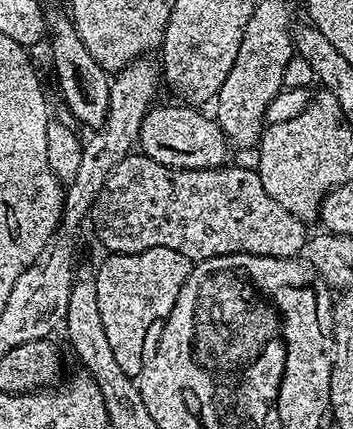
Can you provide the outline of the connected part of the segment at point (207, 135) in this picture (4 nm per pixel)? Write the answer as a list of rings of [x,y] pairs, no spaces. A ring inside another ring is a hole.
[[[154,105],[143,117],[139,147],[144,155],[159,161],[159,165],[167,165],[171,169],[215,169],[226,166],[230,162],[231,144],[226,139],[216,118],[200,115],[193,105],[181,107],[160,107]]]

